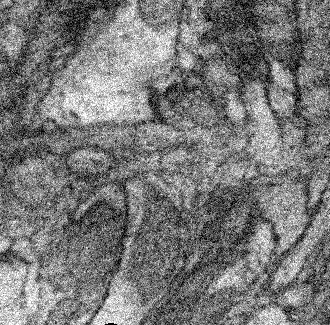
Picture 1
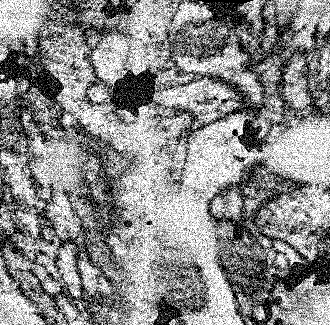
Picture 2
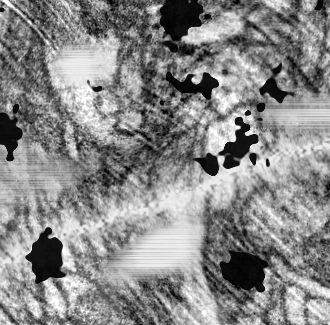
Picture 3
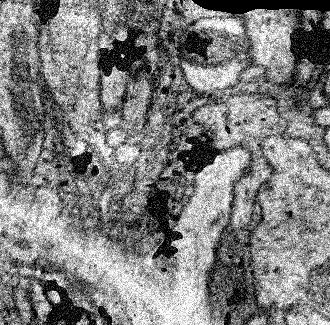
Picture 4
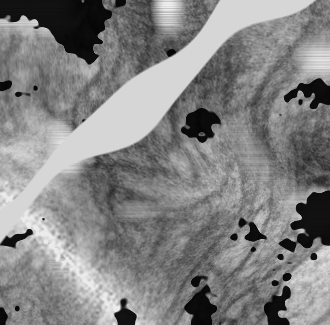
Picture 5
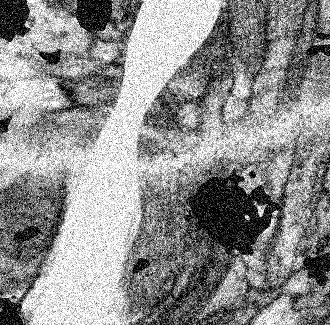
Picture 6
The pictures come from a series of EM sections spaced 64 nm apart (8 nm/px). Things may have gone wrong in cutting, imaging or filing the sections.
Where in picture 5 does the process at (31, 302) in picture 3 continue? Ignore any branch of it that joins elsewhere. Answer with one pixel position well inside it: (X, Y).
(235, 311)

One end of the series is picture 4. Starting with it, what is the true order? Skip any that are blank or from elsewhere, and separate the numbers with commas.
4, 3, 2, 5, 6, 1

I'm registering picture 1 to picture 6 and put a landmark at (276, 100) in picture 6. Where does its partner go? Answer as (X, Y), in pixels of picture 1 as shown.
(329, 95)

